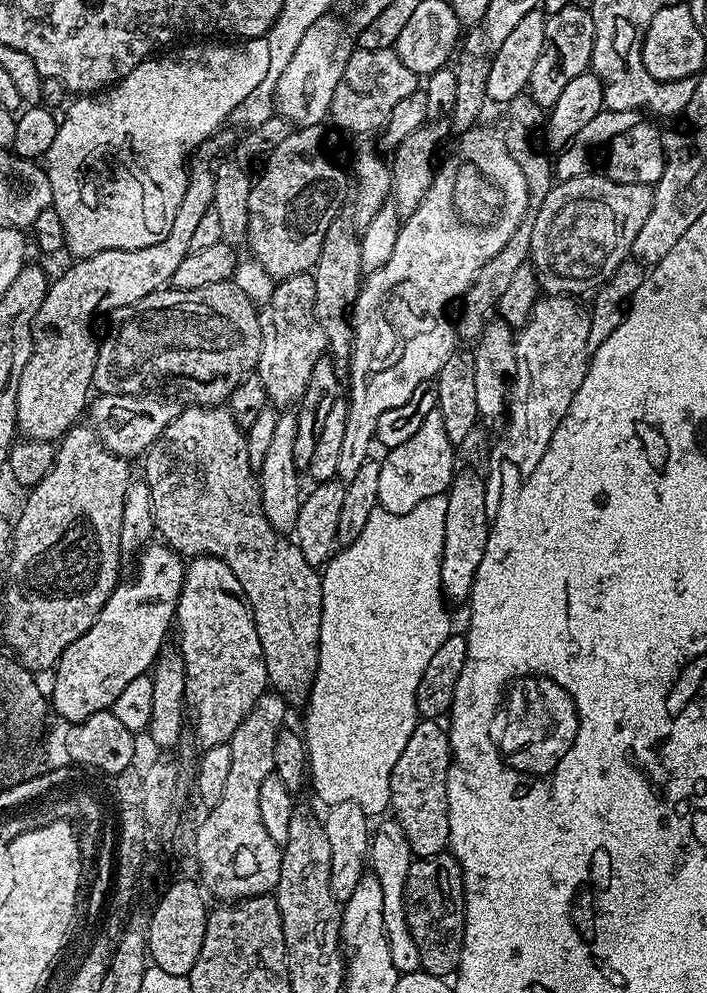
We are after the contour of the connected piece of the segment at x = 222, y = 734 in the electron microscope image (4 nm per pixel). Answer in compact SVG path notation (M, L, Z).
M193 556L187 561L184 570L184 585L180 599L176 601L174 632L180 635L178 651L186 670L186 704L189 709L196 708L197 741L204 748L226 744L232 739L234 730L242 726L246 714L256 704L259 696L269 687L266 662L262 658L262 642L258 642L258 630L254 626L252 609L244 598L244 591L234 578L234 570L217 556Z

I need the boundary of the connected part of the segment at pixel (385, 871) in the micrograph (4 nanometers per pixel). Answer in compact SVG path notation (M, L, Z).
M393 818L384 819L379 821L381 824L377 828L375 825L371 833L367 859L370 861L371 875L376 876L382 886L382 922L386 926L386 938L390 942L390 959L394 962L394 970L401 974L418 972L421 971L418 946L414 946L414 938L410 934L404 913L406 874L410 870L414 855L398 822Z

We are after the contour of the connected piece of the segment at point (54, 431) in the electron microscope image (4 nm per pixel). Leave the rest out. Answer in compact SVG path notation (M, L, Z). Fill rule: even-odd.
M193 159L190 164L190 171L188 173L188 185L186 186L186 194L182 194L182 206L178 206L178 214L174 214L174 226L170 226L170 234L166 234L166 238L162 238L162 242L154 242L154 246L146 246L145 248L139 248L138 250L102 250L98 254L93 256L85 256L77 259L76 264L72 264L60 277L53 279L48 286L48 293L46 298L42 302L42 306L38 306L38 314L34 314L34 322L32 323L32 356L26 362L26 366L22 370L22 378L18 382L18 402L16 403L16 426L17 429L27 439L30 440L45 440L56 442L65 432L71 430L77 423L76 420L80 415L85 415L86 409L90 404L90 395L93 391L92 379L94 378L94 370L96 369L96 359L100 353L100 344L98 343L98 336L96 340L96 332L92 329L92 323L95 322L99 316L107 317L109 314L119 313L122 306L130 306L134 302L138 302L142 298L146 298L146 294L156 292L159 288L165 287L171 281L174 270L178 270L178 266L182 263L182 258L186 258L189 252L192 251L190 246L190 237L194 235L194 230L198 227L198 221L202 219L203 215L213 211L212 203L214 202L214 190L216 186L216 172L212 164L208 160L196 160Z

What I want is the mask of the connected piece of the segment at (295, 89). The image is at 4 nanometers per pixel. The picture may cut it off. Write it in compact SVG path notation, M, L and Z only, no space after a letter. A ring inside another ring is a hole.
M324 15L310 26L277 82L275 111L284 115L292 126L309 128L315 124L323 125L332 111L334 90L342 78L354 44L353 37L352 40L348 37L347 30L333 16Z

